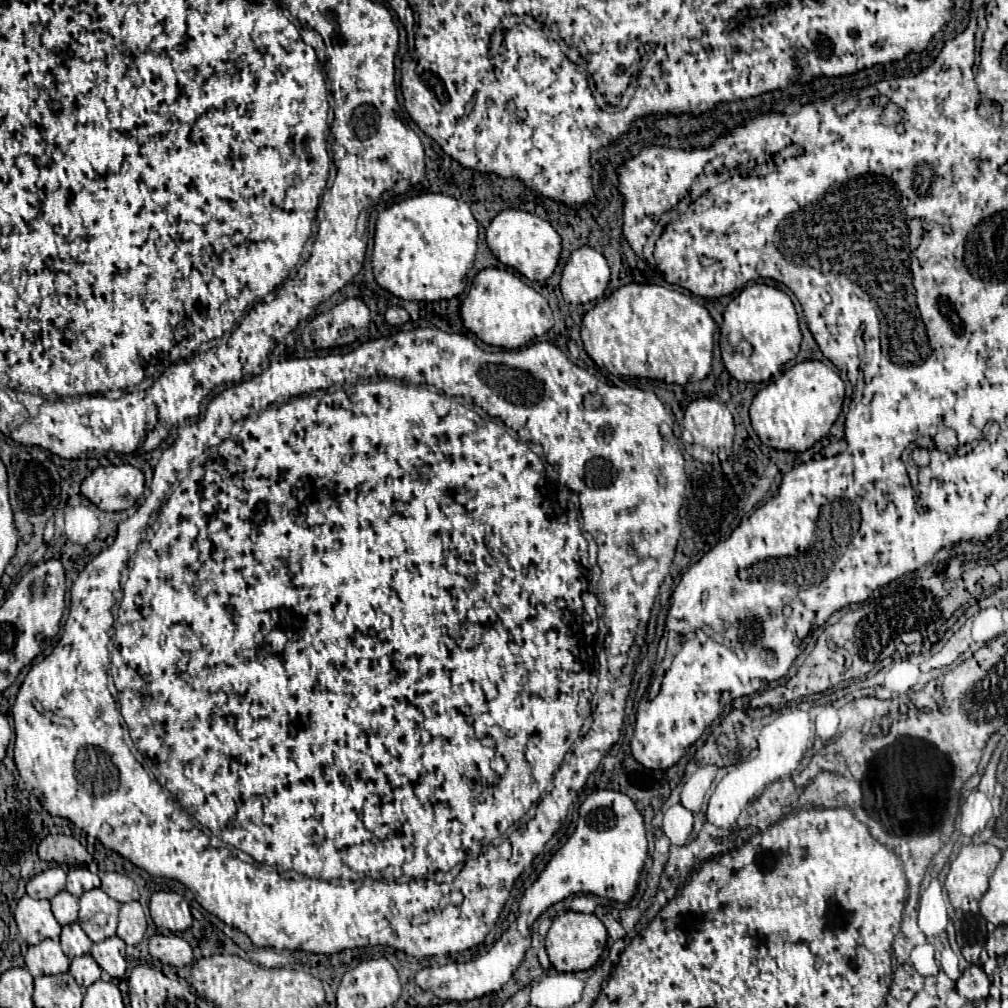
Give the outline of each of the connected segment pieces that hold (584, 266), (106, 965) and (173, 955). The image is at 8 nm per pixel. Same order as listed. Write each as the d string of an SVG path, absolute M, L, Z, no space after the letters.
M582 246L572 252L568 264L564 266L560 290L568 304L578 306L602 298L608 282L610 268L606 258L594 248Z
M110 936L110 938L92 946L92 958L112 978L122 978L128 968L124 950L126 950L126 944L118 936Z
M176 934L152 936L150 954L152 958L158 958L162 964L170 964L170 966L188 966L192 962L192 946Z

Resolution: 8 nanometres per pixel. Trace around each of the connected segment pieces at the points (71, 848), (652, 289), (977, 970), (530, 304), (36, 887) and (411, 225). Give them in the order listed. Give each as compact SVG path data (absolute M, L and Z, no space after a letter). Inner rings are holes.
M58 834L46 836L38 844L38 856L40 860L68 866L88 866L92 862L92 856L78 840L74 840L72 836L58 836Z
M626 284L610 296L596 302L596 306L582 318L582 342L590 358L616 376L650 378L668 384L686 384L704 380L712 370L716 322L710 312L700 306L692 296L678 290L668 290L656 284Z
M968 966L956 982L956 992L968 1000L988 998L990 978L980 966Z
M486 268L476 274L474 286L470 288L466 300L462 302L460 316L464 326L474 332L482 342L500 348L520 348L540 338L554 326L552 310L544 296L534 288L526 286L518 276L502 268Z
M60 866L48 868L40 874L36 874L28 884L26 884L26 894L32 898L54 898L58 892L64 890L66 884L66 874Z
M420 194L398 202L378 214L372 266L376 282L402 300L448 300L460 296L466 288L466 274L478 250L478 222L468 204L444 194Z

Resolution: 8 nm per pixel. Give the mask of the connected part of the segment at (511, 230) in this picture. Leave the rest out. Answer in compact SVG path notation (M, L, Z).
M504 210L486 228L486 242L492 254L506 266L512 266L528 280L546 280L554 274L562 250L562 240L550 222L524 212L524 210Z

